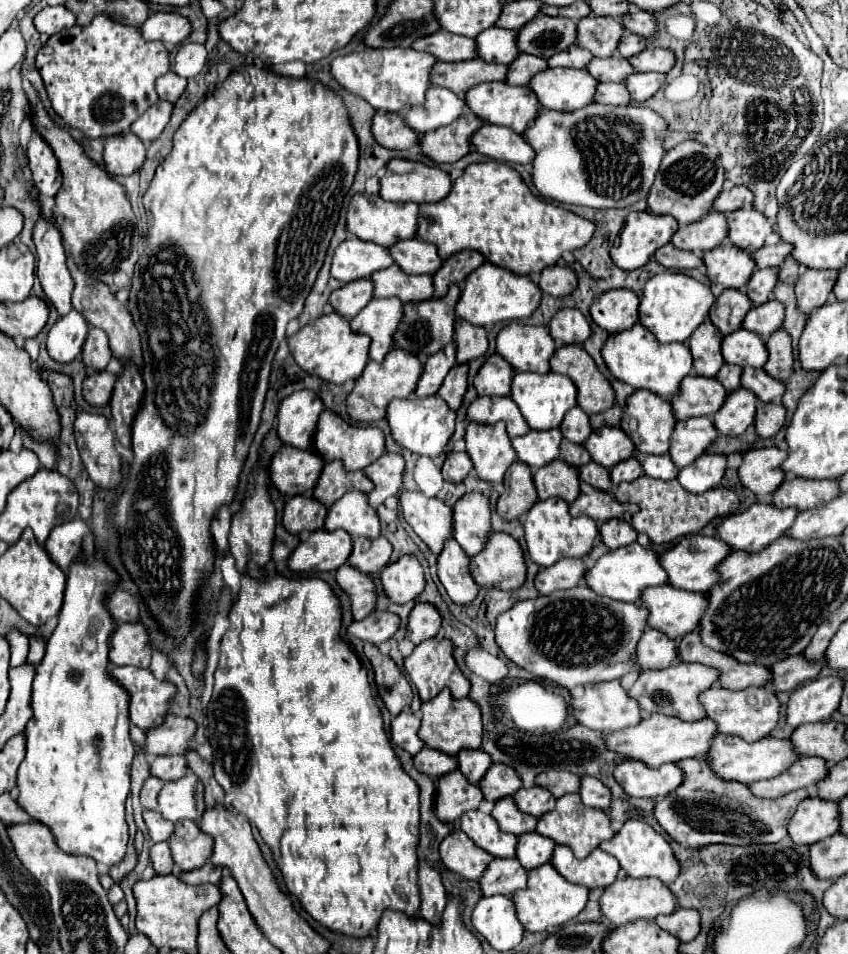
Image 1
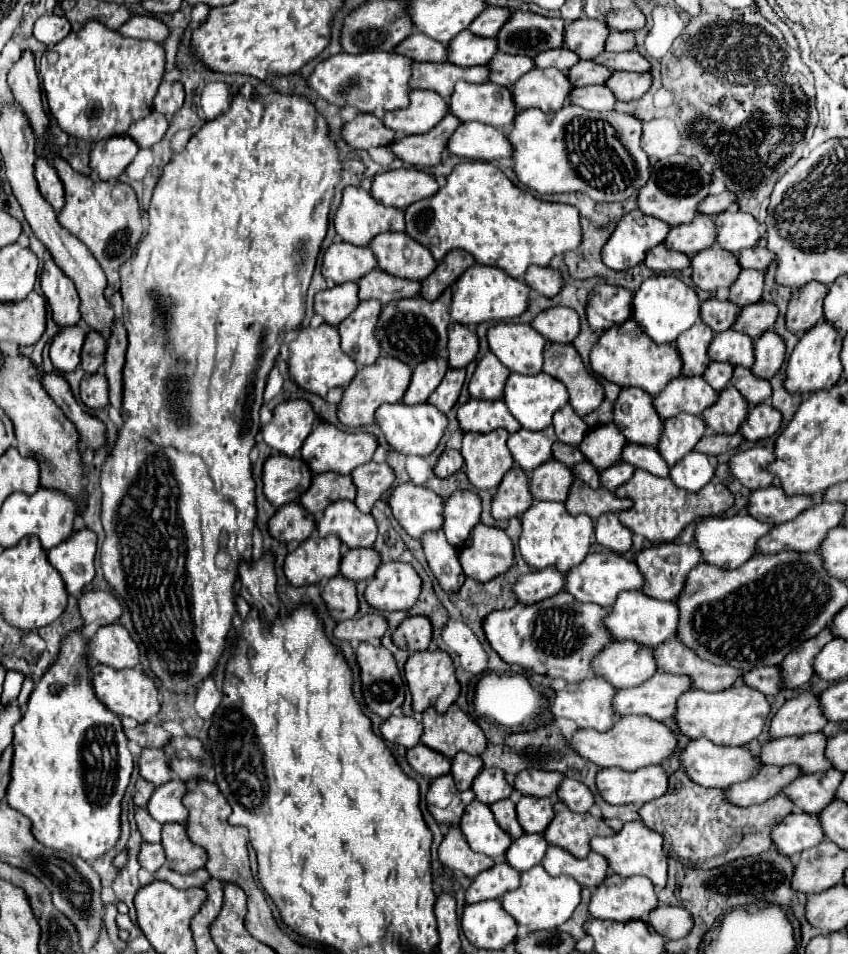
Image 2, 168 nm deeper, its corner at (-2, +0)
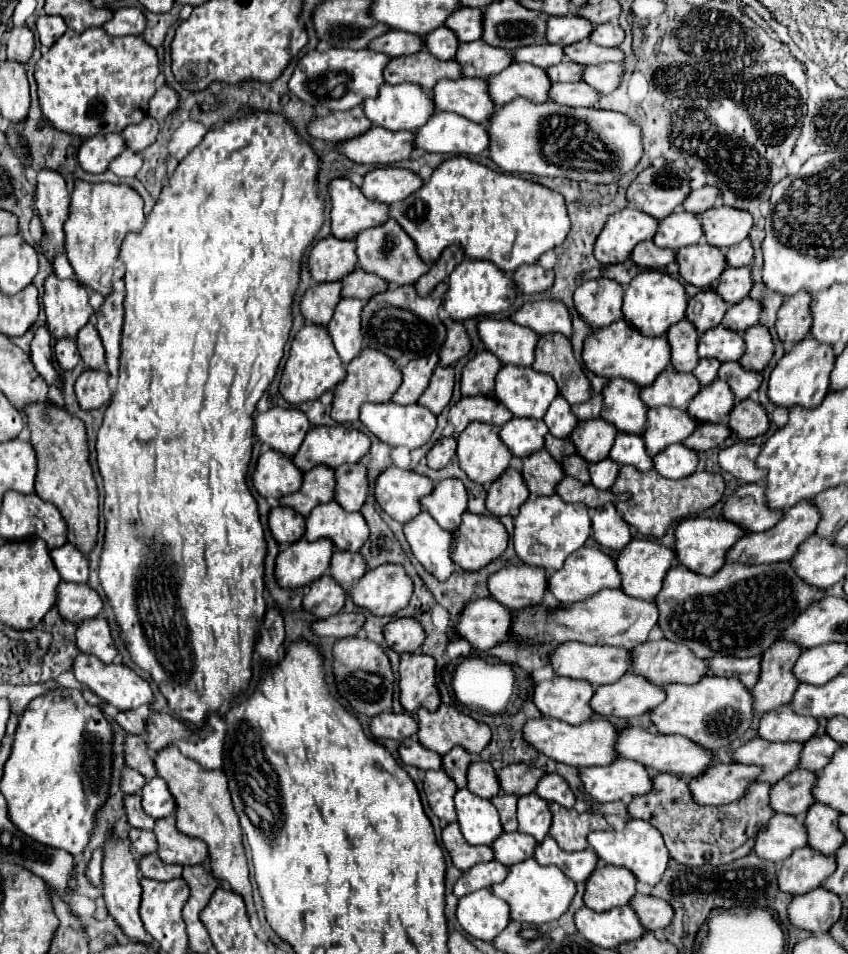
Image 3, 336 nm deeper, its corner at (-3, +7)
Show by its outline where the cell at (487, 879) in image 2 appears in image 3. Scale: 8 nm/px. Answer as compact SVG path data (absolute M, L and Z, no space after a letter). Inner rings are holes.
M496 860L472 866L454 884L454 896L462 898L462 896L466 896L470 892L476 892L476 890L482 890L482 888L490 888L492 884L502 882L504 878L506 878L506 866L502 866Z

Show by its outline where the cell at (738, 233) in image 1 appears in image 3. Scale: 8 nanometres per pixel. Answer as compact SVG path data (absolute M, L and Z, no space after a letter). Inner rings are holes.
M714 206L702 214L702 230L704 240L722 252L728 250L732 244L742 242L752 228L752 216L748 212L726 208L726 206Z

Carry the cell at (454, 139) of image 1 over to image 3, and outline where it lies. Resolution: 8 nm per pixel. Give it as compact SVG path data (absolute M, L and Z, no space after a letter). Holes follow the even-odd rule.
M372 126L368 132L342 140L338 152L358 164L394 164L410 158L410 136L414 132L390 132L386 128Z

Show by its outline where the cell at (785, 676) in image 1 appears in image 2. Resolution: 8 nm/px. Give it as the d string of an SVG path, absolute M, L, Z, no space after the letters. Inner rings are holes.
M757 667L757 669L753 669L753 671L747 671L747 673L743 675L743 681L745 681L749 687L761 691L763 695L773 697L773 695L777 695L777 693L781 691L781 687L783 687L781 667Z

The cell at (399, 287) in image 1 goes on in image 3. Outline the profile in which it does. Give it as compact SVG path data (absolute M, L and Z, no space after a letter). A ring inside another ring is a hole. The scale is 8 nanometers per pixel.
M360 268L346 274L340 282L342 282L342 296L358 298L358 300L370 300L370 296L384 292L388 288L384 280L378 280L378 276L370 276Z

